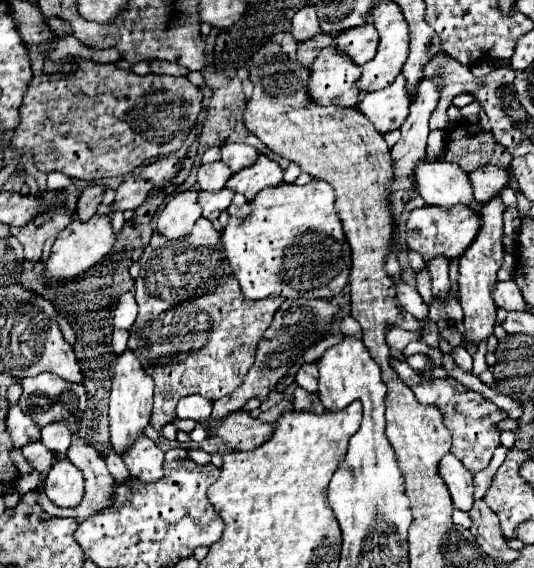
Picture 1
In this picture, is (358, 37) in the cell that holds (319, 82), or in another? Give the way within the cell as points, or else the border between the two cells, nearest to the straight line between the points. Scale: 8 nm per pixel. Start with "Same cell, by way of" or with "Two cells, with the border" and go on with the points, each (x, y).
Two cells, with the border (334, 39), (337, 43), (337, 50), (345, 54), (345, 56), (348, 56), (349, 60), (353, 61), (353, 64), (362, 67)

